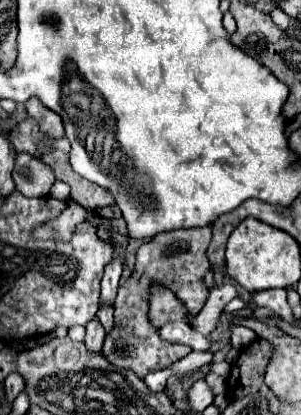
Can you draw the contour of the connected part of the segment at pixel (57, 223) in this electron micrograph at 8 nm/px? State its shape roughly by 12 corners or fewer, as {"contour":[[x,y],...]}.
{"contour":[[70,201],[56,217],[34,227],[34,239],[70,241],[86,209]]}

